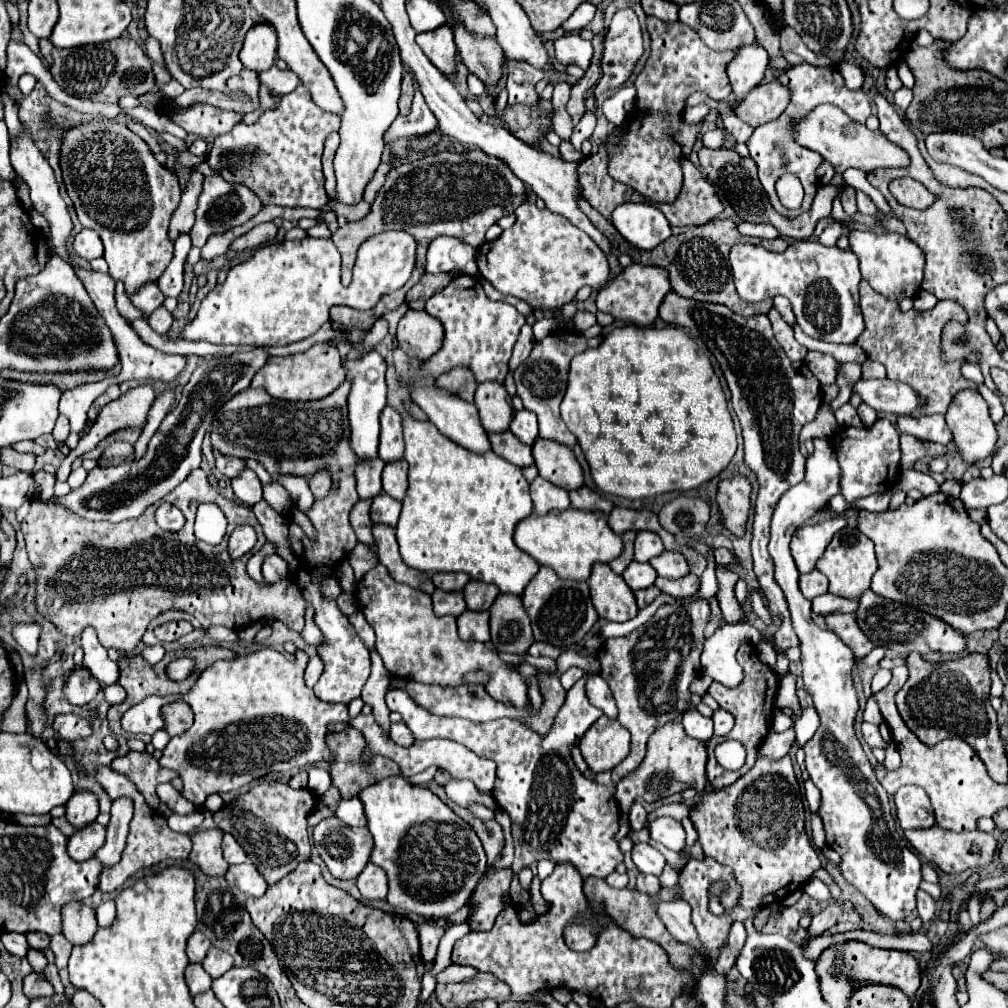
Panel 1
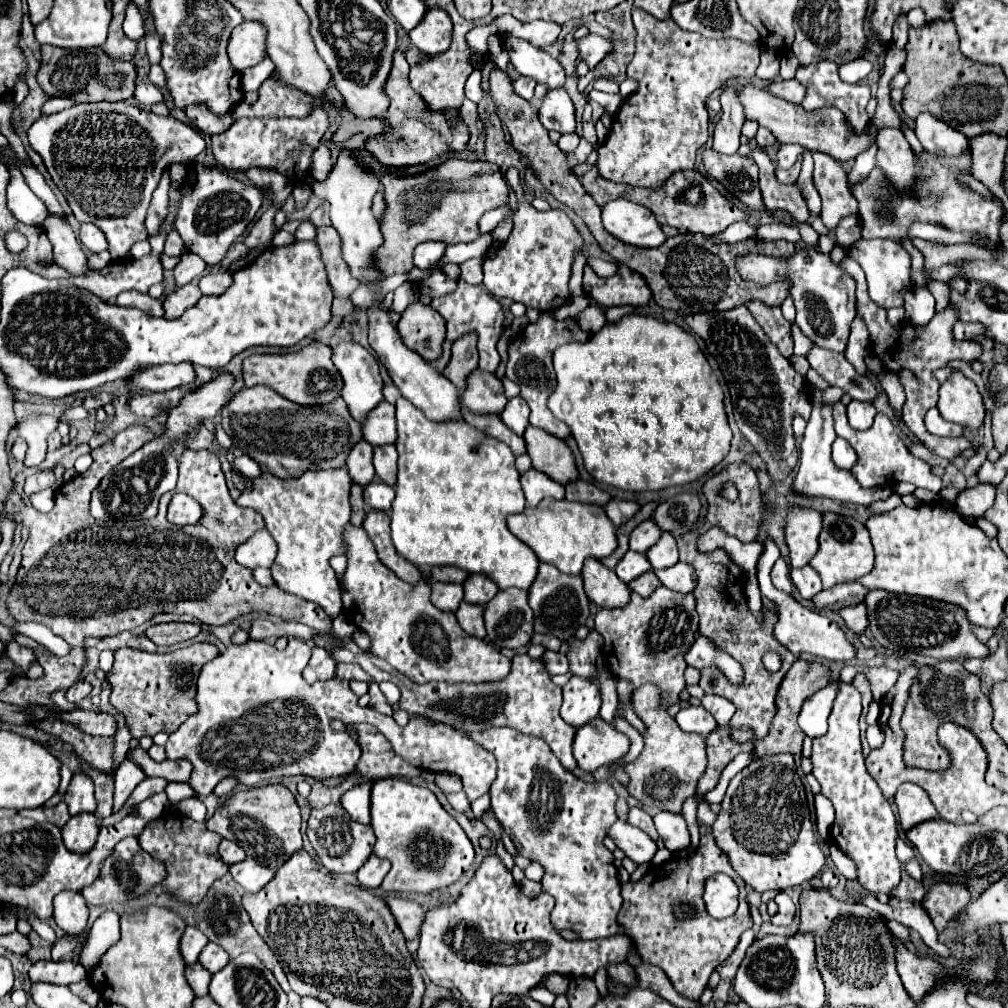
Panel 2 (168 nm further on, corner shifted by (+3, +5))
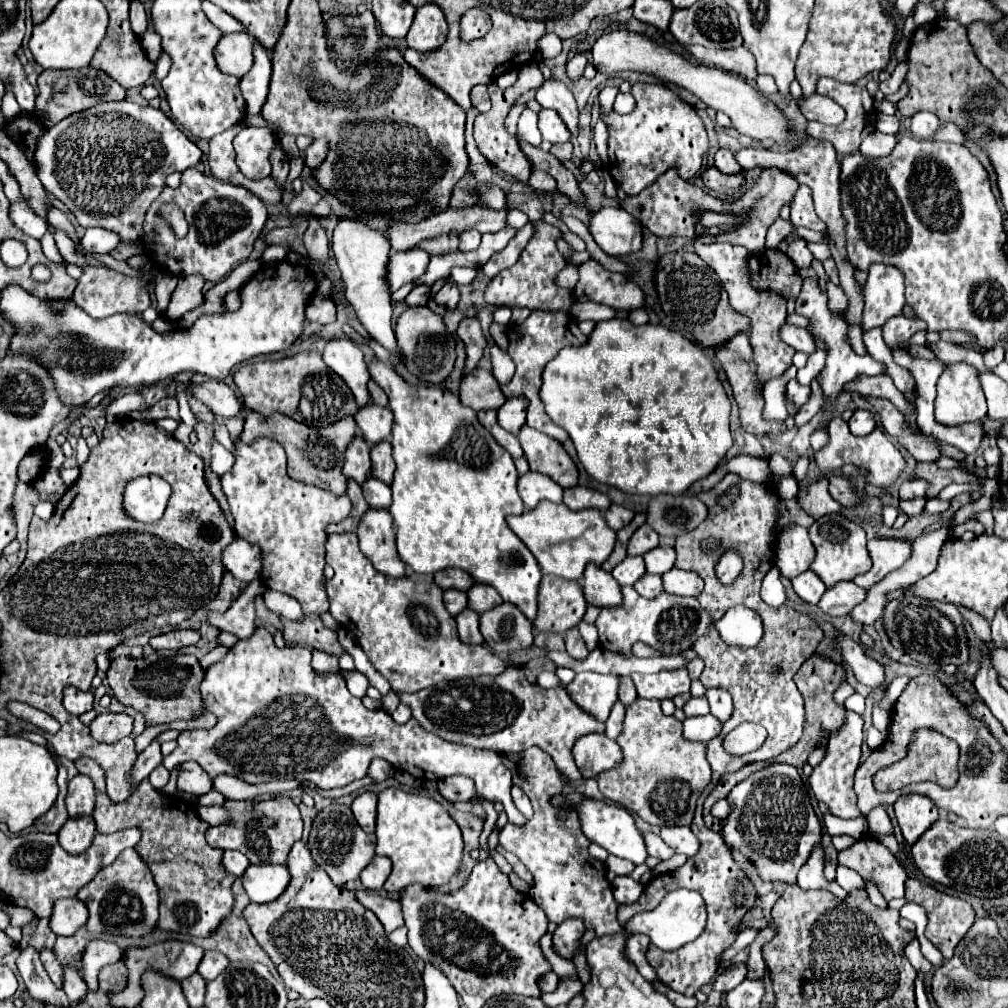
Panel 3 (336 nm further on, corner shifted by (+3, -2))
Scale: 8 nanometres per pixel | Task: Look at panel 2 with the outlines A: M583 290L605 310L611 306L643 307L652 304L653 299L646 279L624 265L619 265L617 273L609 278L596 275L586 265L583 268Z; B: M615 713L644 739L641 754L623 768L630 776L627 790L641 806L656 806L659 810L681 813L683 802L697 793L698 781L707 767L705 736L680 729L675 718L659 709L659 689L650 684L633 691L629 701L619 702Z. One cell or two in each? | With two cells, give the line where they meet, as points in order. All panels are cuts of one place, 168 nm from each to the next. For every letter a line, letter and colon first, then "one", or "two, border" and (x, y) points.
A: one
B: two, border (632, 698), (632, 708), (645, 728), (643, 735)

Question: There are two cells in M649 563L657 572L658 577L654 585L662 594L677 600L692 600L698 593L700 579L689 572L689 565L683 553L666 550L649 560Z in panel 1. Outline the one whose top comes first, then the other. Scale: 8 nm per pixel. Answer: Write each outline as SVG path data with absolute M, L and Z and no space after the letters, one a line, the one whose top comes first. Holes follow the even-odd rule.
M663 551L661 555L649 560L649 563L658 576L666 579L680 579L686 577L690 571L687 560L679 551Z
M690 572L680 579L666 579L658 576L654 585L662 591L662 594L669 595L673 599L692 600L700 589L700 579Z

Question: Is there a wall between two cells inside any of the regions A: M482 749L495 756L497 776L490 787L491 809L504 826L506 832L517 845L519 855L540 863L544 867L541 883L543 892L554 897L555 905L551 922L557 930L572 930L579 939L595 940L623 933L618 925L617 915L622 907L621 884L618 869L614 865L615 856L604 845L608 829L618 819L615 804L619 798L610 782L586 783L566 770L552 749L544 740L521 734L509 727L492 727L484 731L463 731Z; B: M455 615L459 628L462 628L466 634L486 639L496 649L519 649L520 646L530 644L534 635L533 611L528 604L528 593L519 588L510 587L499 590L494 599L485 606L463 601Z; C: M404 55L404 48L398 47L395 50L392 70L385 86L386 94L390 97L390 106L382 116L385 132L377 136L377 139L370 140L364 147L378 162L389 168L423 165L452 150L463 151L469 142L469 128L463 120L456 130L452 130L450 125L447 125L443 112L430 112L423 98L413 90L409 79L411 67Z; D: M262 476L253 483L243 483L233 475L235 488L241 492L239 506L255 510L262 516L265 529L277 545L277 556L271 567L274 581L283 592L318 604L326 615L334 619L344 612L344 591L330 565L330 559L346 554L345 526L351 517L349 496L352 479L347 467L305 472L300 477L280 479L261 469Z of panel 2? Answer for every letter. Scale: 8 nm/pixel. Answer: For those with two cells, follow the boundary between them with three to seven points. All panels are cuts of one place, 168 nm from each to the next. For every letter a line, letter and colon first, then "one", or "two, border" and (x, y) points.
A: one
B: two, border (485, 606), (483, 609), (483, 621), (486, 638)
C: one
D: one

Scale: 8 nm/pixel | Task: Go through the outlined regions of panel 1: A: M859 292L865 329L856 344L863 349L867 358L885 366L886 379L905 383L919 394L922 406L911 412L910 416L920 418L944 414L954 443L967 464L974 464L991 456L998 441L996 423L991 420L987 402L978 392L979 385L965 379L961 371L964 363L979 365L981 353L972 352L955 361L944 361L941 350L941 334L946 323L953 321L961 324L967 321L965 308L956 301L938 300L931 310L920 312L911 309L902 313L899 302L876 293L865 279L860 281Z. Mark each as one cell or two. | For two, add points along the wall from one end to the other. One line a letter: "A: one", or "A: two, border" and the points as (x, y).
A: two, border (977, 391), (971, 388), (963, 388), (958, 391), (951, 399), (945, 413)

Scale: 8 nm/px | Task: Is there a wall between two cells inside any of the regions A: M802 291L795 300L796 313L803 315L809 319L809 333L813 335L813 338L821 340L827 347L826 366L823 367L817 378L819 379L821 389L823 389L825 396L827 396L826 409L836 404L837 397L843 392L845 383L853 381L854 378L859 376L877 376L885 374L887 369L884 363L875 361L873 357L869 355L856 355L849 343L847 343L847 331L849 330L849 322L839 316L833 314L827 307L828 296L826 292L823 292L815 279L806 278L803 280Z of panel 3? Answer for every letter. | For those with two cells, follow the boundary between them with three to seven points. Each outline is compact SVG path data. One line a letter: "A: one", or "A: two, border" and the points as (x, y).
A: one

